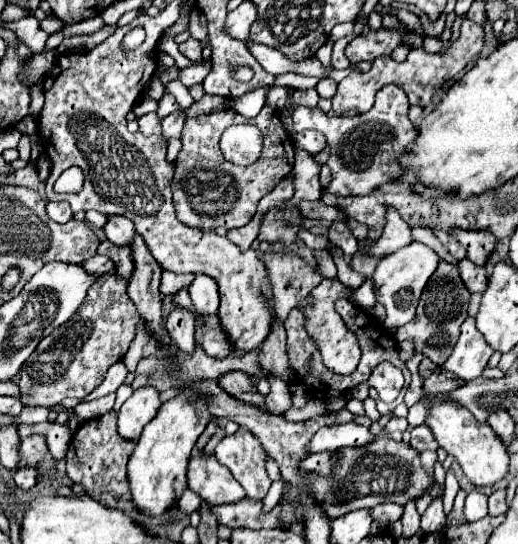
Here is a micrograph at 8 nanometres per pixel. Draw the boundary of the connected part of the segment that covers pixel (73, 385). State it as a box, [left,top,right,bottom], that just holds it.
[18,273,140,407]

